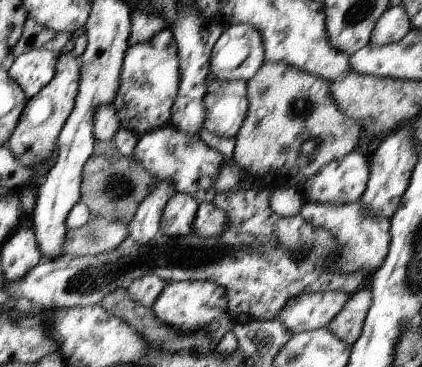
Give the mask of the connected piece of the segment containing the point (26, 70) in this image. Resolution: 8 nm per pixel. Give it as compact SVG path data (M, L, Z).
M38 48L23 53L7 64L10 79L22 88L27 99L42 91L56 75L57 62L61 52Z

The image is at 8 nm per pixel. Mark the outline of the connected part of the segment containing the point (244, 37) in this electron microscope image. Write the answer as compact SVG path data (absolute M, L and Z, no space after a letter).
M246 24L227 26L211 55L211 74L216 80L250 81L265 62L261 35Z

